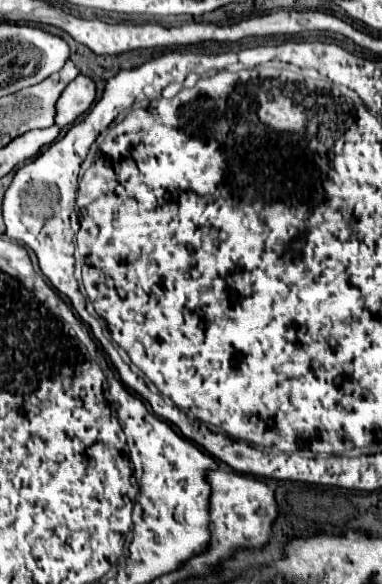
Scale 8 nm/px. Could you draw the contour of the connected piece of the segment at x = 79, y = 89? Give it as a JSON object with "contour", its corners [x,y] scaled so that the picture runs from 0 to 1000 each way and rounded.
{"contour":[[[217,125],[202,128],[149,173],[149,214],[170,217],[191,211],[212,193],[223,193],[249,173],[249,159],[249,139]]]}

